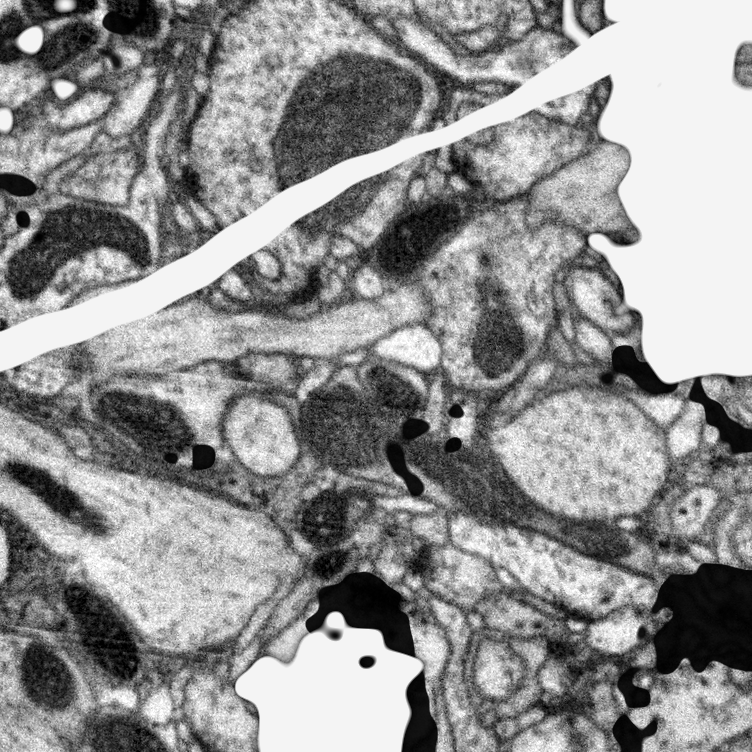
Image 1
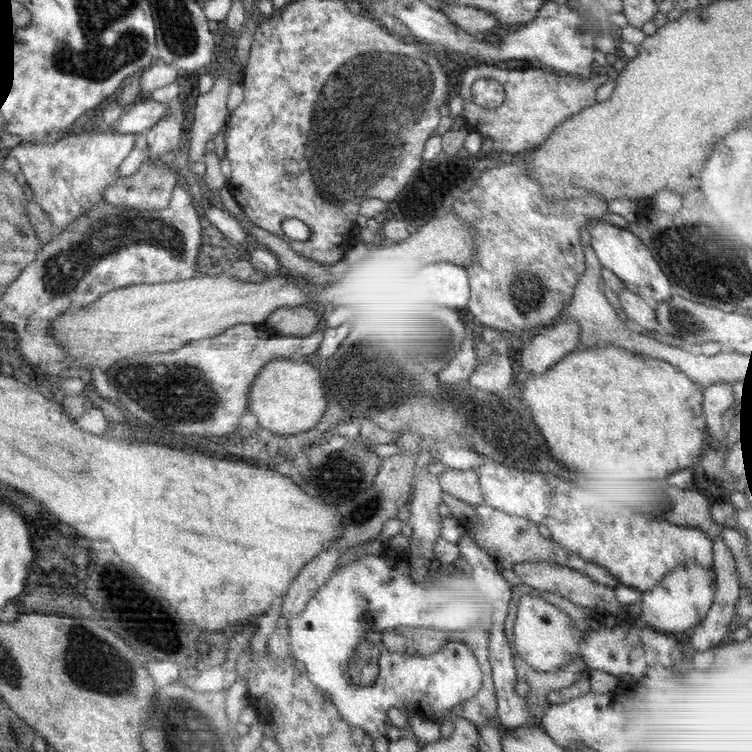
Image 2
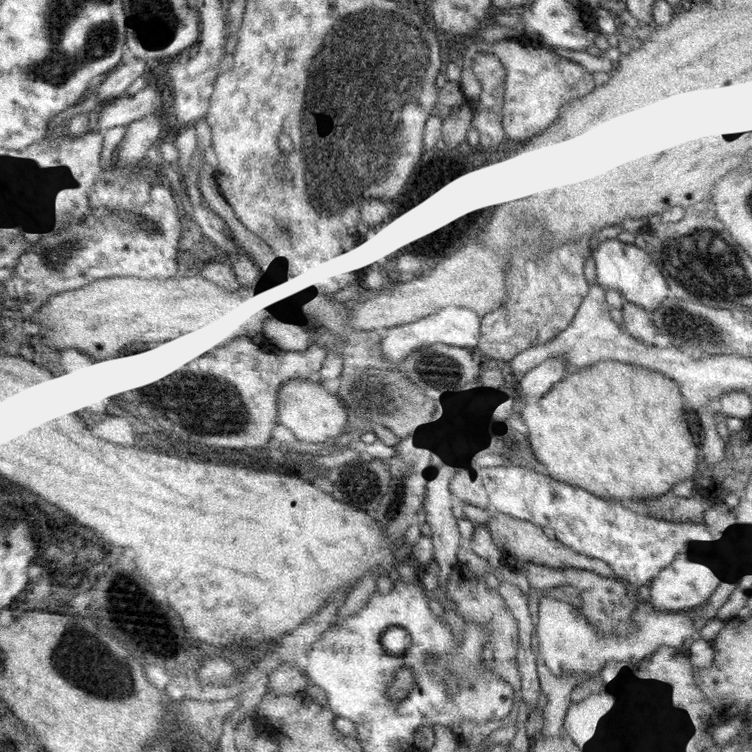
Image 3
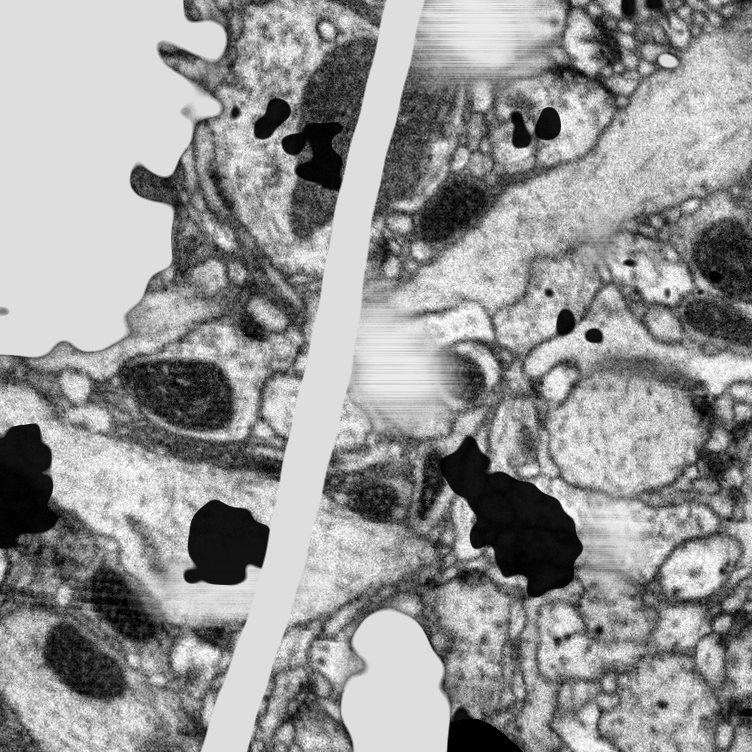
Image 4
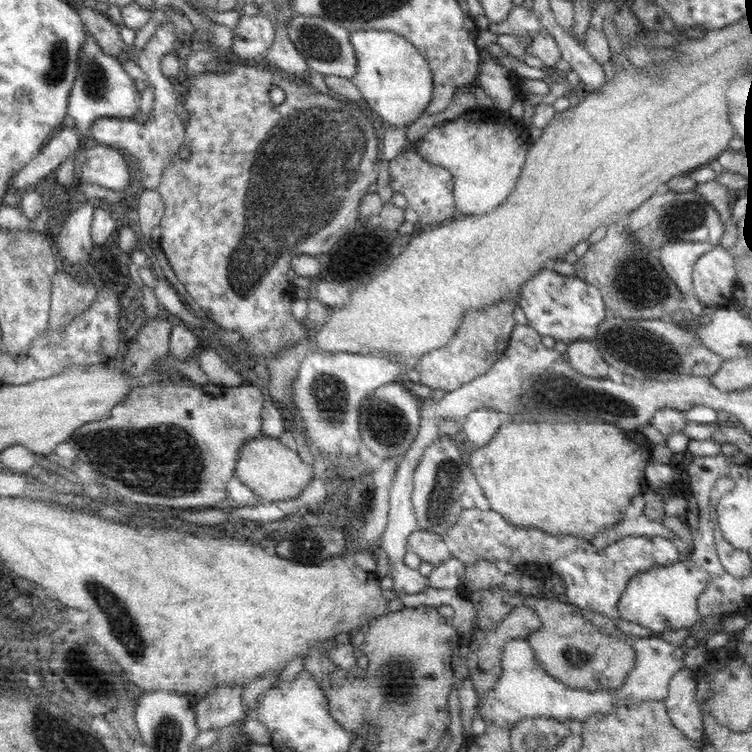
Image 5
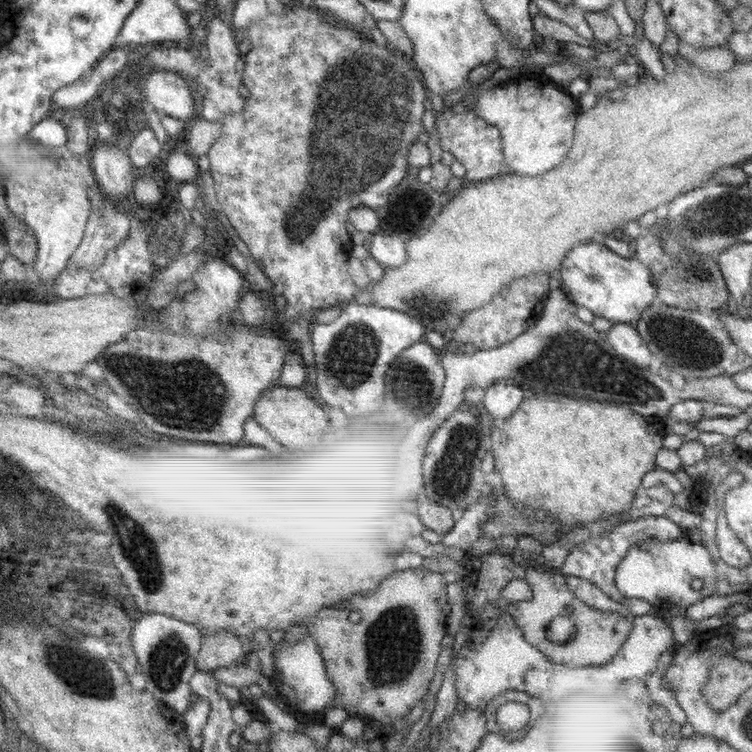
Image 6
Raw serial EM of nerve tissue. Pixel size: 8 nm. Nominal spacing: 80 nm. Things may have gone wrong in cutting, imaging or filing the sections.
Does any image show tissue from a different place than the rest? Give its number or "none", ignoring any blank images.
none

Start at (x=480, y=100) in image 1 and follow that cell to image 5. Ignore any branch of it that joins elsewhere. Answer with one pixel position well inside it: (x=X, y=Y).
(x=486, y=151)

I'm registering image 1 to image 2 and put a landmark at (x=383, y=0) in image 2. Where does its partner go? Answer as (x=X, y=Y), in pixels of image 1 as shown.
(x=372, y=6)

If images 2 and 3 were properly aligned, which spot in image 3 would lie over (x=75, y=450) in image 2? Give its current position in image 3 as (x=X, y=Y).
(x=104, y=457)

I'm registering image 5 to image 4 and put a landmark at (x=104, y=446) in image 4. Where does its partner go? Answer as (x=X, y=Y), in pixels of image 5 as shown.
(x=55, y=514)

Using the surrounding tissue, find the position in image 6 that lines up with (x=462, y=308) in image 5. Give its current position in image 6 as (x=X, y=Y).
(x=501, y=266)

